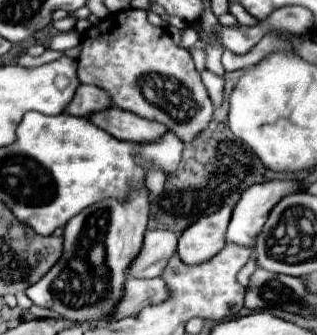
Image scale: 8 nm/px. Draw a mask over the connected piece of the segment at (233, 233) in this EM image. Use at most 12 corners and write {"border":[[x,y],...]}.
{"border":[[296,184],[250,186],[234,206],[226,242],[254,248],[272,206]]}

